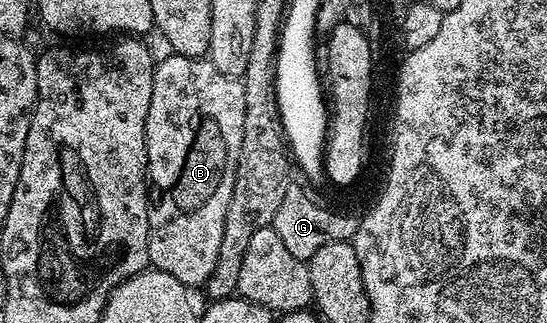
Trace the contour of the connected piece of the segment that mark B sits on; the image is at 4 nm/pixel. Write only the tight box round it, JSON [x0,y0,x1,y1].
[147,53,245,288]

